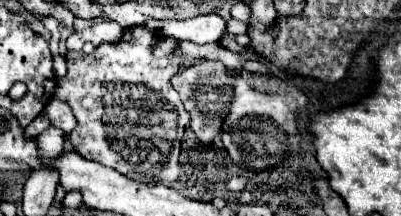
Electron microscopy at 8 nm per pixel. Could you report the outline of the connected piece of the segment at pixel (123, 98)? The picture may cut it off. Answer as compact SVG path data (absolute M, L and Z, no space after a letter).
M131 27L129 39L117 43L115 53L111 51L107 57L101 57L99 49L93 55L69 51L67 75L57 81L55 93L73 109L77 119L77 127L67 135L77 153L113 167L119 173L147 173L147 179L151 175L151 179L171 183L181 175L181 137L189 123L189 113L169 83L171 75L175 75L181 65L195 63L199 57L221 61L231 69L241 69L249 61L267 63L267 59L253 49L235 53L219 43L195 45L181 41L177 57L167 61L151 57L153 43L155 35L147 27Z

